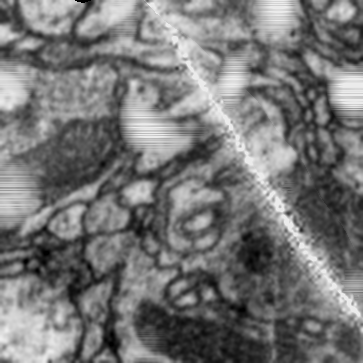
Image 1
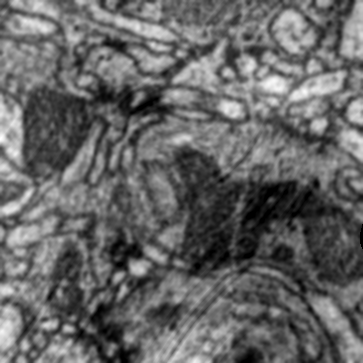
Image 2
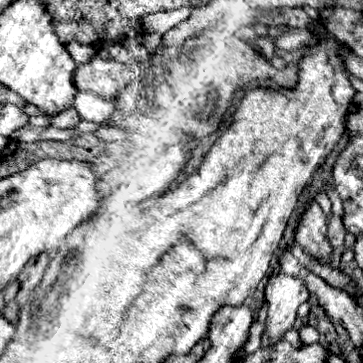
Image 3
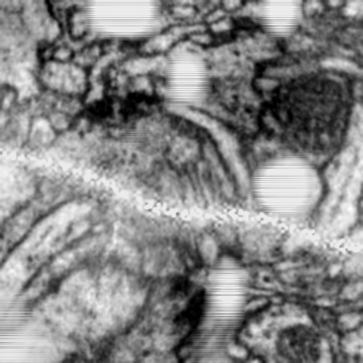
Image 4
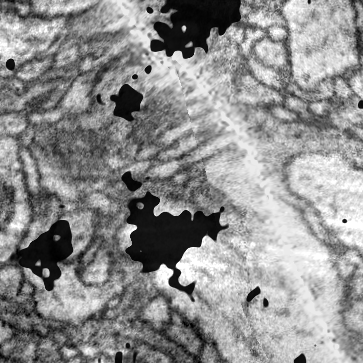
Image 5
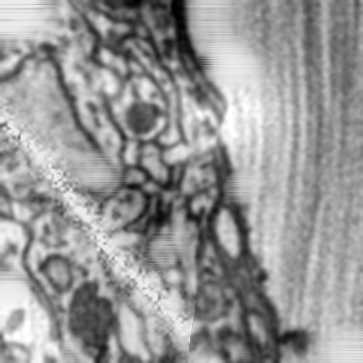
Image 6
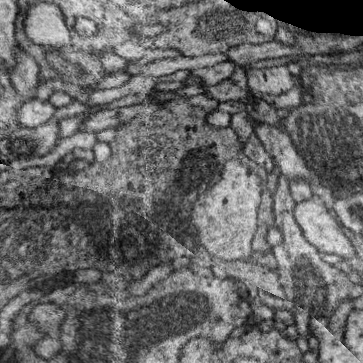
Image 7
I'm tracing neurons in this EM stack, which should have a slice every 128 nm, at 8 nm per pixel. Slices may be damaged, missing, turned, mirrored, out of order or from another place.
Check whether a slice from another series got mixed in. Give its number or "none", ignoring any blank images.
6

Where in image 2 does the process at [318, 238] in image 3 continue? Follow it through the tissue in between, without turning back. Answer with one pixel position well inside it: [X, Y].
[83, 162]

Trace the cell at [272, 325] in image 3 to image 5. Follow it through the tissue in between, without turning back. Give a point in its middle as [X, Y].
[61, 297]

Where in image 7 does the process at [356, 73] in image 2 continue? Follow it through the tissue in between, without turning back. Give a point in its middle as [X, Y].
[23, 81]

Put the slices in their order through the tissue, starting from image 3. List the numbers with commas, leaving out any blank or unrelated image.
3, 5, 4, 2, 7, 1

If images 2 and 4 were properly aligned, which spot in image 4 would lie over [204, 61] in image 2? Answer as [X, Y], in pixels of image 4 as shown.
[154, 41]

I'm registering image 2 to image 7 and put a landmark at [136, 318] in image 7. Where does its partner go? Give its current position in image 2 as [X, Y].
[214, 305]

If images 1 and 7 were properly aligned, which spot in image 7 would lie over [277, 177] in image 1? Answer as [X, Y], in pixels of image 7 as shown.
[134, 187]

